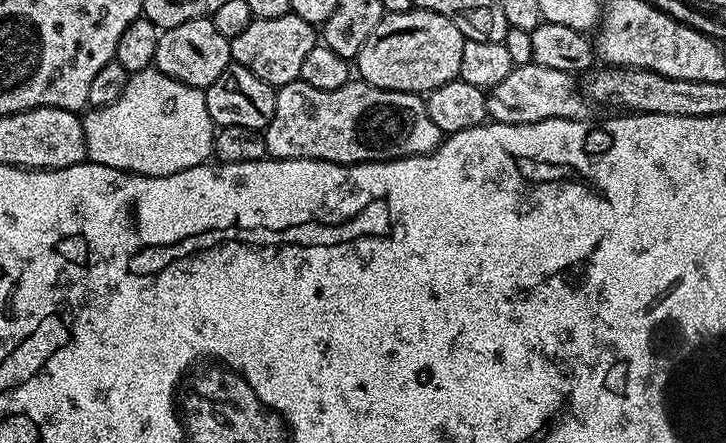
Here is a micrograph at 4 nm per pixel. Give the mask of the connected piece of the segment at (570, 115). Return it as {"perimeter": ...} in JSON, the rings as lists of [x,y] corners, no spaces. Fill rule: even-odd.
{"perimeter":[[[525,62],[517,63],[487,93],[488,114],[497,124],[533,124],[550,118],[563,120],[582,120],[589,114],[590,104],[582,95],[581,89],[574,81],[573,73],[562,70],[550,70],[550,66],[542,66]]]}

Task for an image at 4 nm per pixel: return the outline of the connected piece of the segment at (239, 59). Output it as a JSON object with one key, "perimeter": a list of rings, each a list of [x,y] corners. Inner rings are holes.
{"perimeter":[[[291,14],[265,20],[253,18],[250,26],[246,26],[246,30],[242,30],[242,34],[238,34],[238,38],[230,43],[235,63],[246,66],[250,74],[262,78],[262,82],[277,89],[299,80],[302,61],[318,43],[318,32],[313,24]]]}

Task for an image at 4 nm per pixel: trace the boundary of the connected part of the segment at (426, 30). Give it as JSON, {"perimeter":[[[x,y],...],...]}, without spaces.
{"perimeter":[[[418,7],[410,12],[390,12],[374,26],[374,34],[366,38],[354,68],[360,71],[359,79],[370,86],[391,92],[427,94],[459,77],[464,42],[462,30],[442,18],[442,14],[430,14]]]}

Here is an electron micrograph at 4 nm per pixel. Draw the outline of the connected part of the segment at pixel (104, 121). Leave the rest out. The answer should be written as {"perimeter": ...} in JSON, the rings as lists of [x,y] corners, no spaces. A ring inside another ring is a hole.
{"perimeter":[[[154,66],[131,73],[126,90],[122,90],[122,98],[118,98],[118,102],[85,111],[82,119],[88,160],[123,172],[133,172],[135,176],[169,176],[190,170],[213,155],[216,143],[217,129],[210,118],[210,110],[206,110],[203,91],[162,74]]]}

